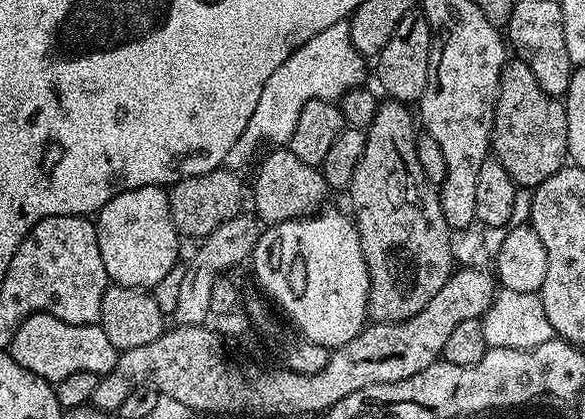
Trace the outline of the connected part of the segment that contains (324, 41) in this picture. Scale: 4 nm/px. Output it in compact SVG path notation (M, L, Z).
M344 20L335 22L335 26L327 26L327 30L319 30L315 38L303 42L289 55L287 62L279 66L267 78L263 86L263 94L259 94L259 102L255 102L255 114L247 122L247 130L239 134L239 142L227 150L224 167L230 170L241 170L241 167L253 156L253 151L260 144L265 146L288 145L291 134L295 130L295 122L299 122L299 110L312 100L338 101L345 92L352 88L360 88L365 80L366 57L355 50L351 42L351 30Z

